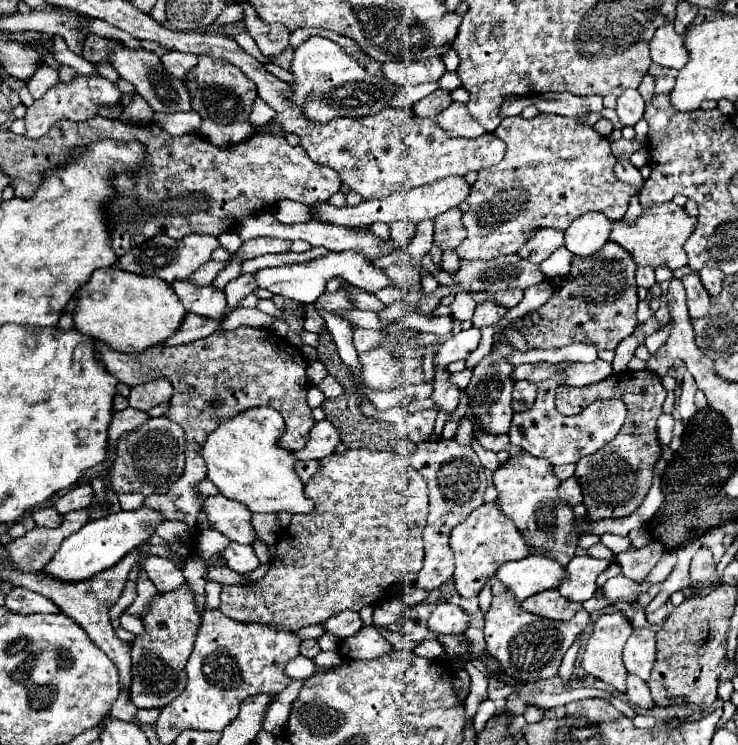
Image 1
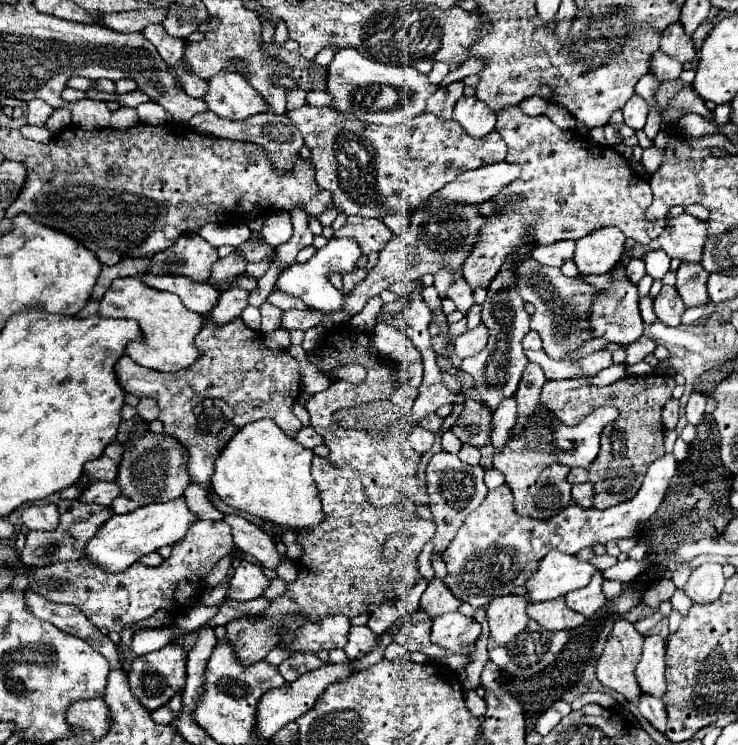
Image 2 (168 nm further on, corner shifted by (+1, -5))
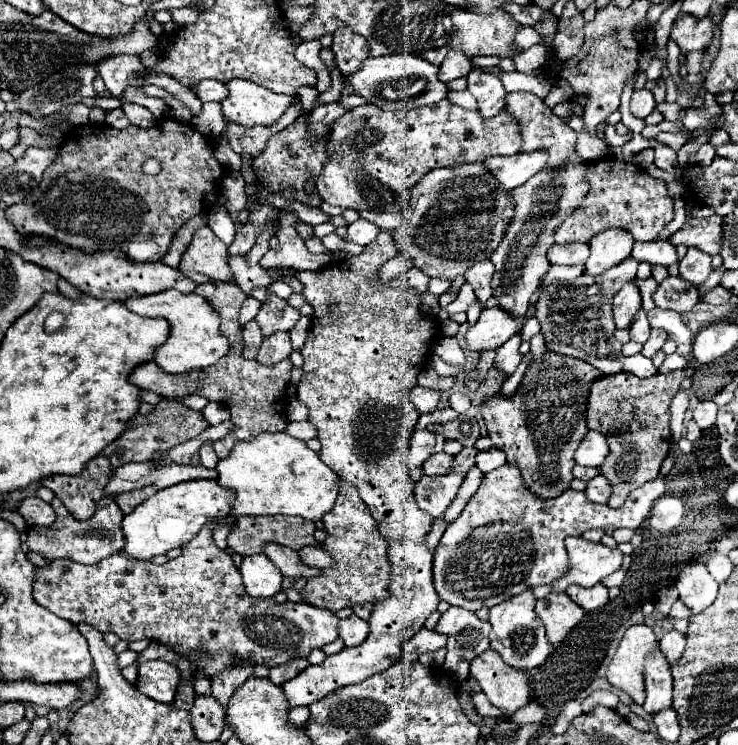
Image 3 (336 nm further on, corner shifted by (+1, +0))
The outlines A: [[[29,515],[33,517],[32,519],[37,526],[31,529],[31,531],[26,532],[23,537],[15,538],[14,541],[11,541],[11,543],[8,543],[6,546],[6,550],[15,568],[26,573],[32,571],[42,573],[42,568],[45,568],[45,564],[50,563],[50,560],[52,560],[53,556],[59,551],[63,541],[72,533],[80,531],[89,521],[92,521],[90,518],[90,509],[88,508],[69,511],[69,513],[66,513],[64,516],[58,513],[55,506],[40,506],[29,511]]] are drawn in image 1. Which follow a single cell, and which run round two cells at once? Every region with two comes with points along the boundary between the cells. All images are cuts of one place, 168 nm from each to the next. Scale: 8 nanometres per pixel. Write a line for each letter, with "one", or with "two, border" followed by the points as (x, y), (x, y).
A: two, border (63, 515), (62, 520), (55, 527), (37, 526)

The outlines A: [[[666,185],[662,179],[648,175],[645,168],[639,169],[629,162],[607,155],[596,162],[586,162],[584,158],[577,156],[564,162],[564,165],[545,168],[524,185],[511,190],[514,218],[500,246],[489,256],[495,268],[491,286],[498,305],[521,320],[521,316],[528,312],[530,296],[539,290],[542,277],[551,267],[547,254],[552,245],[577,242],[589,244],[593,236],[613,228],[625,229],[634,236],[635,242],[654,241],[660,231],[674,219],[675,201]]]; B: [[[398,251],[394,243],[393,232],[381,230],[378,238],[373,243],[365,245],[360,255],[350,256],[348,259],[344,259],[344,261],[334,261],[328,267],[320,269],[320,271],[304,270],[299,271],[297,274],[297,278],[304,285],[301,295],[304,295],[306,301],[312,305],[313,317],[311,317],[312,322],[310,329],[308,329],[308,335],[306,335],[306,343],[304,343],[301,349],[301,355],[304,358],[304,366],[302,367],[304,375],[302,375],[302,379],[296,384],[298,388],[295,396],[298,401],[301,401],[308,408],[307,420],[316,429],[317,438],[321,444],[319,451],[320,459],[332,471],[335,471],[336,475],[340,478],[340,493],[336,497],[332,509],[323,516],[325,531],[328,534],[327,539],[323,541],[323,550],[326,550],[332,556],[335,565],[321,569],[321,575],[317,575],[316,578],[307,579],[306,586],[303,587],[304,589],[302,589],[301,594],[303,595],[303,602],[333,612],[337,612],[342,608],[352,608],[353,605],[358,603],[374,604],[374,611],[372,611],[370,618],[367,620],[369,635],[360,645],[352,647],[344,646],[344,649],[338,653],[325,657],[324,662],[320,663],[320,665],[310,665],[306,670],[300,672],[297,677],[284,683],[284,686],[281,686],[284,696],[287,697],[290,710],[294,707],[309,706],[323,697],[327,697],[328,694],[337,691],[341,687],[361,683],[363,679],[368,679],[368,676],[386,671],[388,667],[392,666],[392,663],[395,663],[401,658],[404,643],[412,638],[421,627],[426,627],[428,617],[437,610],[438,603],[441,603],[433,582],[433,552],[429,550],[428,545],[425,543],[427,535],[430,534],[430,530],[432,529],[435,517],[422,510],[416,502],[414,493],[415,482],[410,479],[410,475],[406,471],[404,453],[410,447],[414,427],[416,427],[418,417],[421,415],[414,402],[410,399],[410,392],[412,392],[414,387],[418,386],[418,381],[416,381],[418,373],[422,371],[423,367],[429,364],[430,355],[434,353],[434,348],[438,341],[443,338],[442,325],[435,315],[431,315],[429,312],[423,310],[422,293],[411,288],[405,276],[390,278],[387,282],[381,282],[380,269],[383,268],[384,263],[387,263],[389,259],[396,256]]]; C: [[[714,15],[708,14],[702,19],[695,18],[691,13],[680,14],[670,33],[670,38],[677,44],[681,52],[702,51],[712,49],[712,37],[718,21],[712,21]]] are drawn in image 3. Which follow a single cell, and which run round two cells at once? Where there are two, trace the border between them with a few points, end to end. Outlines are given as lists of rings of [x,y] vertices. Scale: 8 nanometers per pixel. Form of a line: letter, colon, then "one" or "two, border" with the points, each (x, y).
A: two, border (588, 162), (586, 165), (588, 190), (578, 206), (555, 231), (555, 243)
B: two, border (340, 479), (347, 480), (357, 490), (386, 543), (390, 563), (388, 594), (374, 604)
C: one

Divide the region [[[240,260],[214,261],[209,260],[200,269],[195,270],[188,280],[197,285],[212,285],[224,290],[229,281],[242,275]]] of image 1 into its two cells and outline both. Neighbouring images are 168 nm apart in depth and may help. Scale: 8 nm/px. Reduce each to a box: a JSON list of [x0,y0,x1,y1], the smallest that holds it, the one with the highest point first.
[[188,260,229,285],[213,260,242,290]]

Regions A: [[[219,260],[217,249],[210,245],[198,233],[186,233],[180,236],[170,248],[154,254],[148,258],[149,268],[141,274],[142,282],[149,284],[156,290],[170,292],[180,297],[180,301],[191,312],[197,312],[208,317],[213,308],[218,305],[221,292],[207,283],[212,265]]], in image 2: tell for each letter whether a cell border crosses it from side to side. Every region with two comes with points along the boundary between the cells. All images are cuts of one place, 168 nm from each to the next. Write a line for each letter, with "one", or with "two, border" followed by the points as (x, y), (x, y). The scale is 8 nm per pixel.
A: two, border (145, 273), (153, 275), (183, 275), (196, 281), (206, 282)

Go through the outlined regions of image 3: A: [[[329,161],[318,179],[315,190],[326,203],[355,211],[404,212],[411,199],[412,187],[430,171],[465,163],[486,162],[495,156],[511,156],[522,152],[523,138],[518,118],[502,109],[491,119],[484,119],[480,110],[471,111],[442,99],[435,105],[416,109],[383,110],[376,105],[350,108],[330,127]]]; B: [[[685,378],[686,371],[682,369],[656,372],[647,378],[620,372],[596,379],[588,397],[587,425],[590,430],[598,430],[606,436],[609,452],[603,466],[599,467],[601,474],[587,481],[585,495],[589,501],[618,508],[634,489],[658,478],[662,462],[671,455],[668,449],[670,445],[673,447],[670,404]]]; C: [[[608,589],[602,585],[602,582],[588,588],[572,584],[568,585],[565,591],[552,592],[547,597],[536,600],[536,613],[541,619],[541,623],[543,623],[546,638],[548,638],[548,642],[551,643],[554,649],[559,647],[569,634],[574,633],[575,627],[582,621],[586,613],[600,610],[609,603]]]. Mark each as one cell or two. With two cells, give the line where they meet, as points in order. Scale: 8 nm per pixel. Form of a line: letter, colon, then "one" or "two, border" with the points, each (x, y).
A: one
B: two, border (601, 474), (611, 484), (611, 495), (606, 501), (607, 503)
C: two, border (564, 592), (575, 602), (585, 613)

